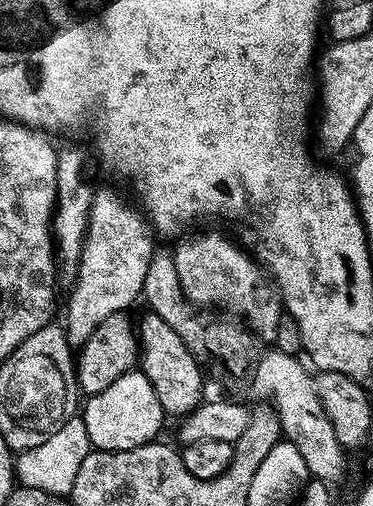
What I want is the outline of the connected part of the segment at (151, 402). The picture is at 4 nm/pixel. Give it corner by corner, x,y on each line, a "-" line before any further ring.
133,369
115,384
103,388
103,392
90,394
84,399
83,417
89,444
95,450
126,450
139,448
143,444
154,441
161,430
161,425
167,422
167,416
159,404
159,396
155,396
155,388
151,388
151,380
142,374
140,369

